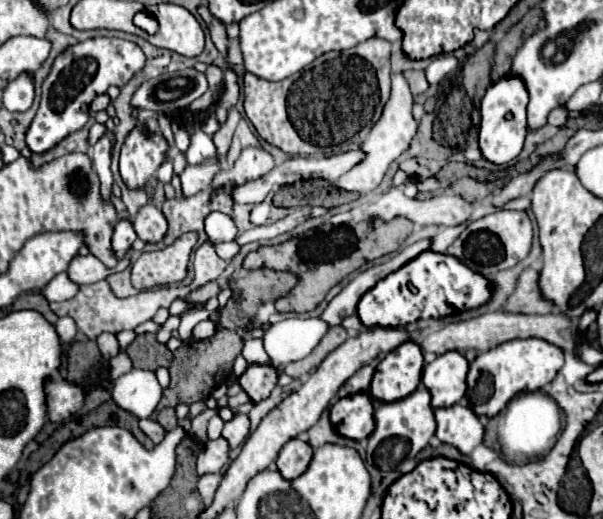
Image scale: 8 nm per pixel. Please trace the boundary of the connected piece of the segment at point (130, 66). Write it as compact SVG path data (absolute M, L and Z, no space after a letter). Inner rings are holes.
M90 38L90 40L78 42L78 44L70 46L70 48L66 48L64 54L60 54L56 58L56 62L52 64L52 72L44 80L40 108L38 108L38 112L36 112L30 128L26 130L26 146L34 154L44 154L44 152L52 150L54 146L58 146L66 136L70 136L72 132L78 132L88 122L88 118L90 118L88 106L94 100L94 96L104 94L110 84L122 84L124 86L144 66L146 66L144 52L140 50L140 46L136 46L134 42L128 42L128 40L118 40L118 38Z

